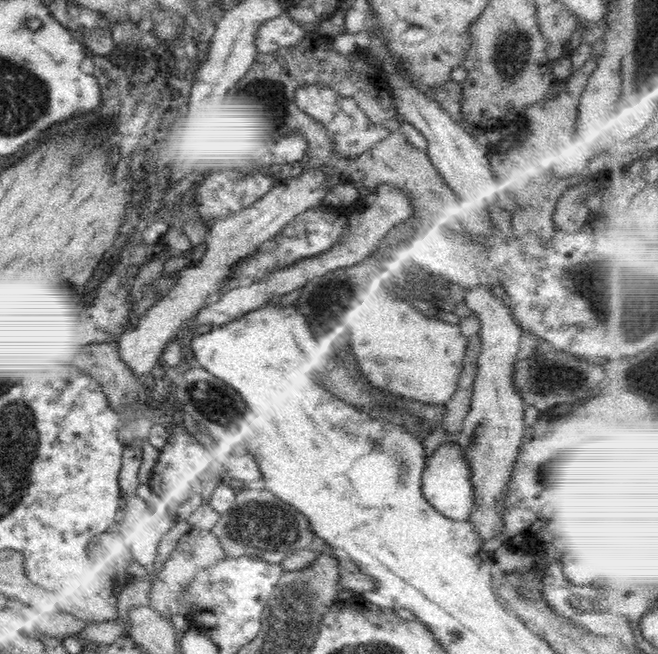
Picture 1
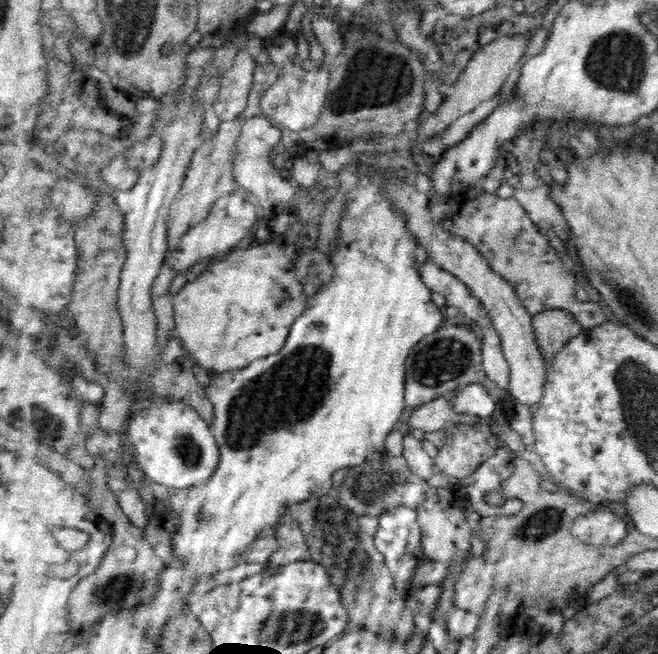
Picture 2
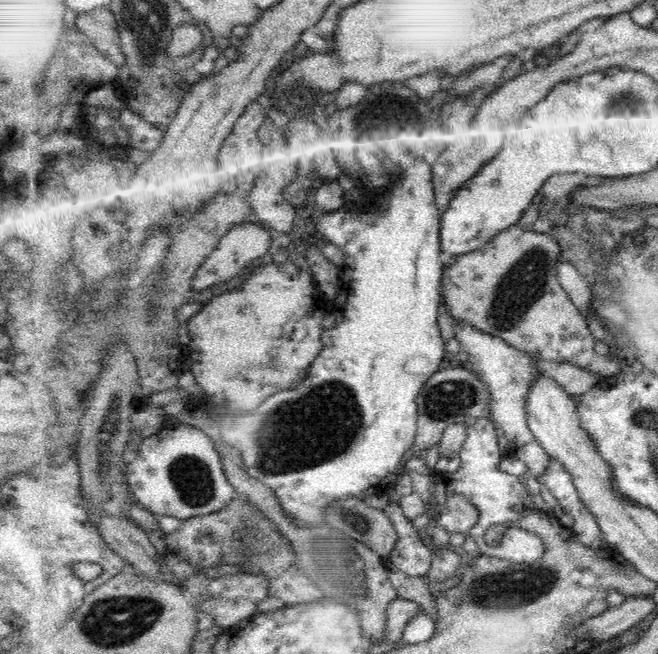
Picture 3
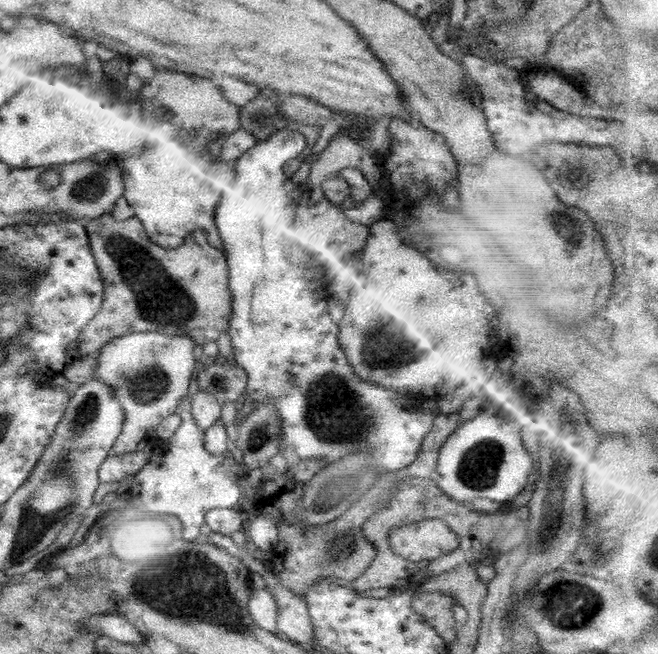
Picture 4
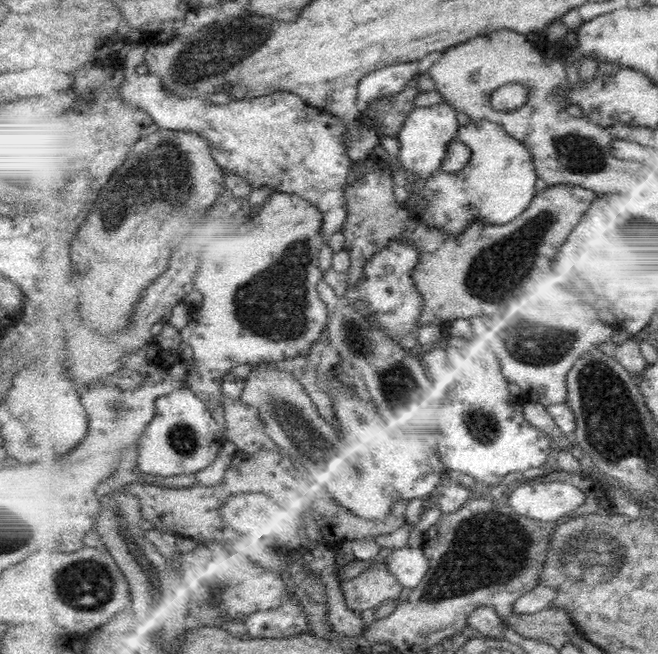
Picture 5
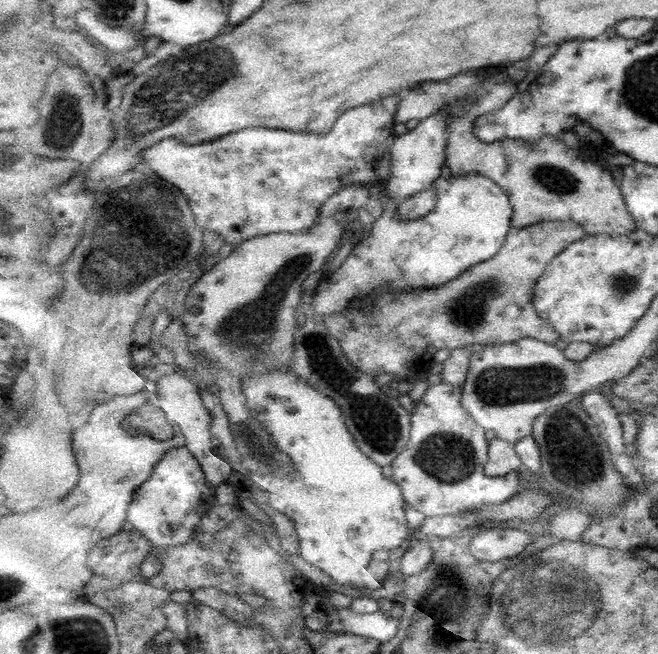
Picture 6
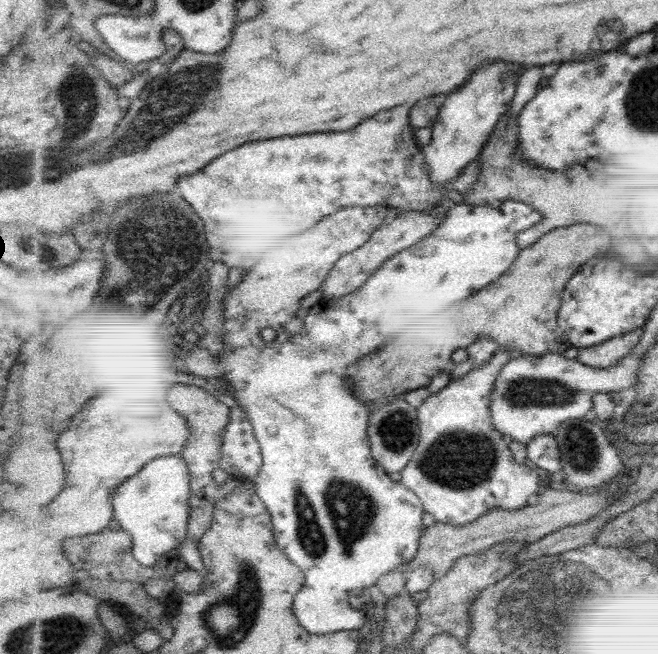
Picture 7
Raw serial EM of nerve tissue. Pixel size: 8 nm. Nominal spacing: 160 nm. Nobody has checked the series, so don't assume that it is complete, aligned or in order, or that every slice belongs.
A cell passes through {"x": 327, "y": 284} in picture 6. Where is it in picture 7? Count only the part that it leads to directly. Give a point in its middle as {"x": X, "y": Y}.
{"x": 335, "y": 511}

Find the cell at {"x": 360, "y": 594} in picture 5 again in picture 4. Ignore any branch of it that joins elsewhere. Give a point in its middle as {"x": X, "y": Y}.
{"x": 292, "y": 620}

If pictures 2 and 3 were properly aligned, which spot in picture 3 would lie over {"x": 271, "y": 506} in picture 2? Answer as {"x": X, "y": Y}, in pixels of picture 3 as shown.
{"x": 283, "y": 540}

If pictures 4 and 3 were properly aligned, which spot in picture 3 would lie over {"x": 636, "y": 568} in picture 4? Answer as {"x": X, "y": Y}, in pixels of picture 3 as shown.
{"x": 29, "y": 587}

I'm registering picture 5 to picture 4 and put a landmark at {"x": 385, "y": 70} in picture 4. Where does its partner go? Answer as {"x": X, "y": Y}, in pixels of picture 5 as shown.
{"x": 294, "y": 34}

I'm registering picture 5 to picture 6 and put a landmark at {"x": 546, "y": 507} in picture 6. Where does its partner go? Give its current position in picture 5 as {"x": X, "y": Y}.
{"x": 581, "y": 464}

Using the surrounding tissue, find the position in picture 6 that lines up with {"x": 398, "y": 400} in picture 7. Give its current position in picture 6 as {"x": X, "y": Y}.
{"x": 388, "y": 392}

